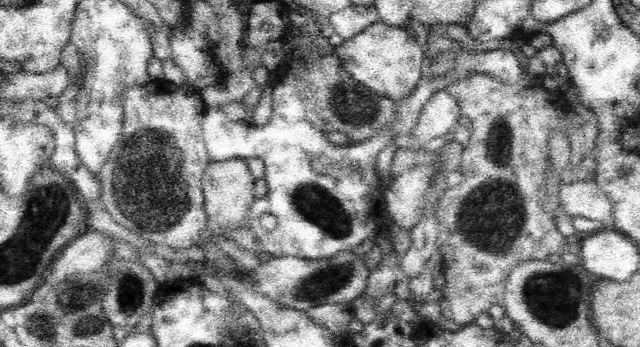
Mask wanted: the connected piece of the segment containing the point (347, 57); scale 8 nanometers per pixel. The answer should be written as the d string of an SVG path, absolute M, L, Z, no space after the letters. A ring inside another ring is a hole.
M382 20L370 23L352 40L345 41L334 52L343 64L343 69L352 79L366 86L378 96L390 99L395 105L400 104L410 91L418 86L421 79L421 64L424 53L417 43L401 26L389 26Z

